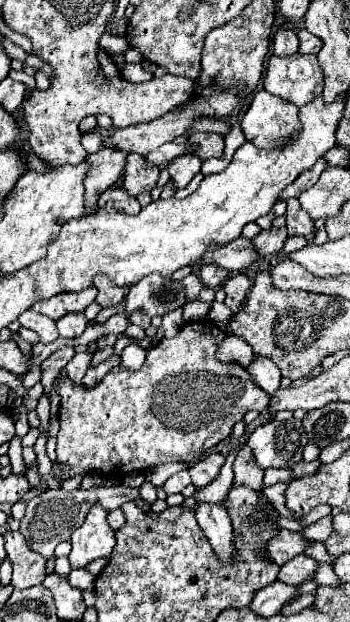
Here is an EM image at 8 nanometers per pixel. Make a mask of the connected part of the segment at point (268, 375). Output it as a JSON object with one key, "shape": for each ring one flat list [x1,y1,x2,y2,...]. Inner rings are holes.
{"shape":[[259,356,251,366,249,372,253,374,255,382,271,396,281,386,281,372,279,368,265,356]]}

